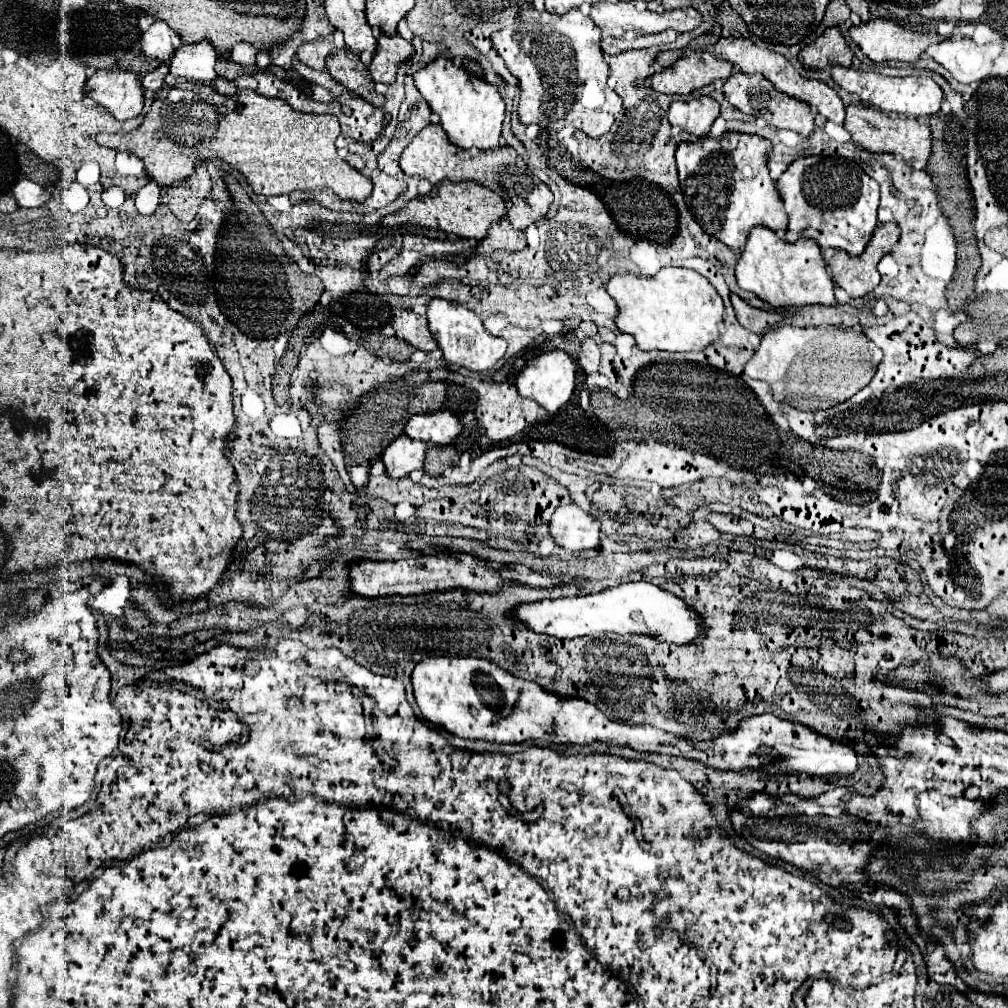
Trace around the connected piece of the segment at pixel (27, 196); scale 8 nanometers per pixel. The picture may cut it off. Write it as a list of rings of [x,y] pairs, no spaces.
[[[21,179],[13,187],[13,195],[15,195],[19,207],[41,207],[43,203],[47,203],[51,199],[51,193],[31,179]]]

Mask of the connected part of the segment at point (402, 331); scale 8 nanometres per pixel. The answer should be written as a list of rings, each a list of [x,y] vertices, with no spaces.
[[[403,311],[393,321],[393,327],[395,327],[397,337],[411,343],[415,349],[421,349],[421,351],[437,349],[437,341],[433,339],[433,335],[429,333],[429,327],[427,327],[427,317],[417,315],[413,311]]]

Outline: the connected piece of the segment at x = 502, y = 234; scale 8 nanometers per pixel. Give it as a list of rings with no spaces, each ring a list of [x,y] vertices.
[[[501,219],[493,223],[489,229],[487,237],[479,243],[479,251],[495,251],[495,249],[507,249],[507,251],[517,251],[523,249],[525,243],[525,231],[513,229],[509,219]]]

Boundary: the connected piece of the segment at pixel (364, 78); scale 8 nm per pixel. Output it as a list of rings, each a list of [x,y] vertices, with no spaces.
[[[347,47],[335,49],[327,57],[327,69],[337,83],[341,83],[343,87],[353,91],[355,95],[359,95],[367,103],[371,103],[375,107],[383,107],[385,97],[375,91],[375,83],[369,77],[367,67],[361,63],[359,55],[353,55]]]

